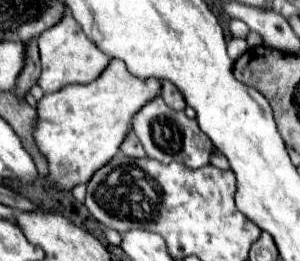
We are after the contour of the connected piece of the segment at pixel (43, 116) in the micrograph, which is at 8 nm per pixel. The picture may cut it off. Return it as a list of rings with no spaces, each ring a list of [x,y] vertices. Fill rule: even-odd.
[[[112,59],[108,69],[88,85],[74,83],[44,95],[38,103],[34,137],[50,167],[48,181],[58,185],[58,189],[72,189],[74,185],[88,183],[90,177],[118,153],[130,133],[132,117],[156,95],[160,95],[160,81],[154,77],[132,77],[120,59]]]

